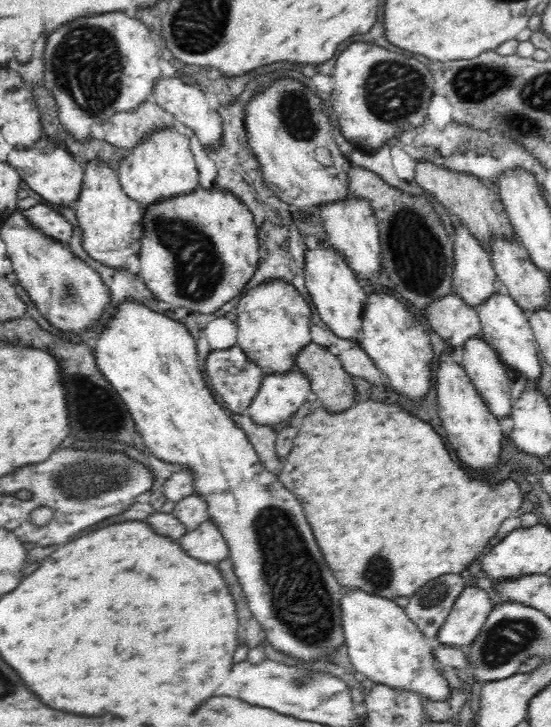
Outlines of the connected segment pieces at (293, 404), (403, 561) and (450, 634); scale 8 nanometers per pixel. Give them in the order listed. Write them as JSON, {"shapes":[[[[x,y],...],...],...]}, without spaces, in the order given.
{"shapes":[[[[299,366],[285,371],[265,373],[262,386],[256,398],[249,406],[249,414],[258,421],[259,424],[276,425],[290,417],[301,404],[306,401],[311,392],[310,379],[308,373]]],[[[364,398],[364,400],[355,400],[351,405],[340,410],[329,409],[324,404],[316,405],[314,410],[309,410],[303,420],[299,421],[298,428],[294,448],[285,456],[285,465],[278,479],[298,496],[298,500],[304,504],[308,514],[330,514],[330,516],[308,516],[308,522],[316,530],[316,538],[328,558],[328,564],[332,566],[336,578],[342,584],[356,584],[368,592],[376,592],[380,596],[394,599],[397,596],[410,596],[419,586],[437,576],[450,573],[460,575],[480,554],[489,539],[497,534],[500,524],[506,518],[510,518],[525,500],[518,481],[512,478],[492,480],[484,474],[466,468],[458,458],[452,456],[452,452],[448,450],[444,438],[436,432],[436,428],[402,404],[388,404],[386,400]]],[[[465,585],[438,632],[438,641],[463,648],[480,632],[493,606],[488,590]]]]}

